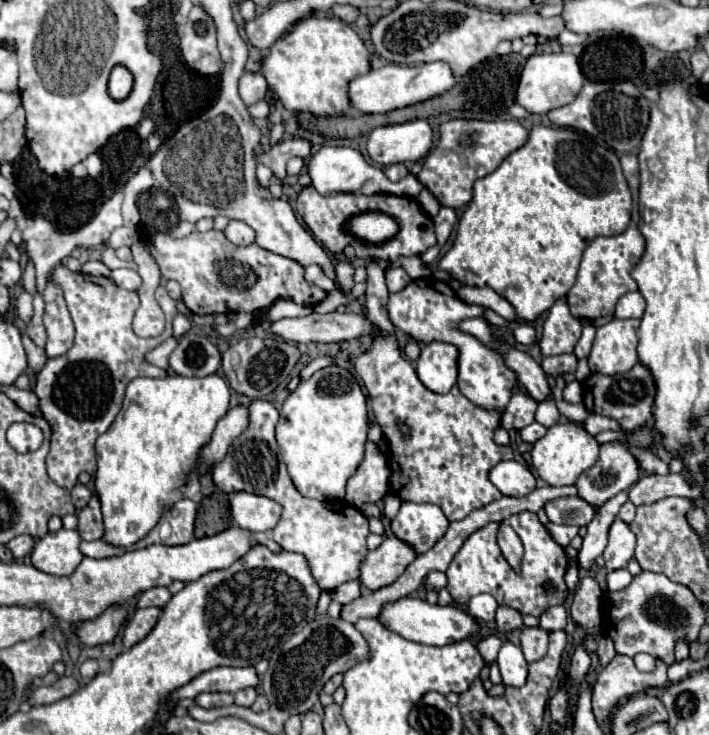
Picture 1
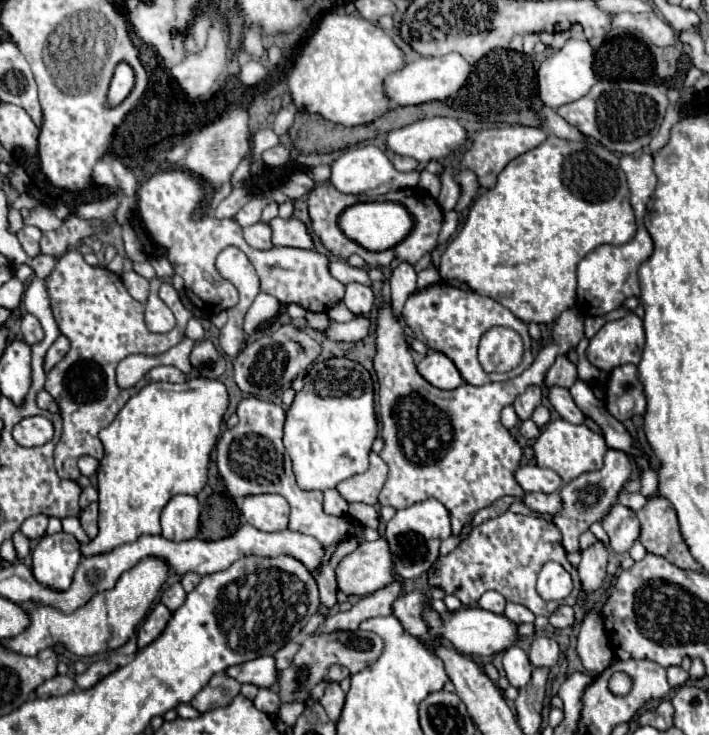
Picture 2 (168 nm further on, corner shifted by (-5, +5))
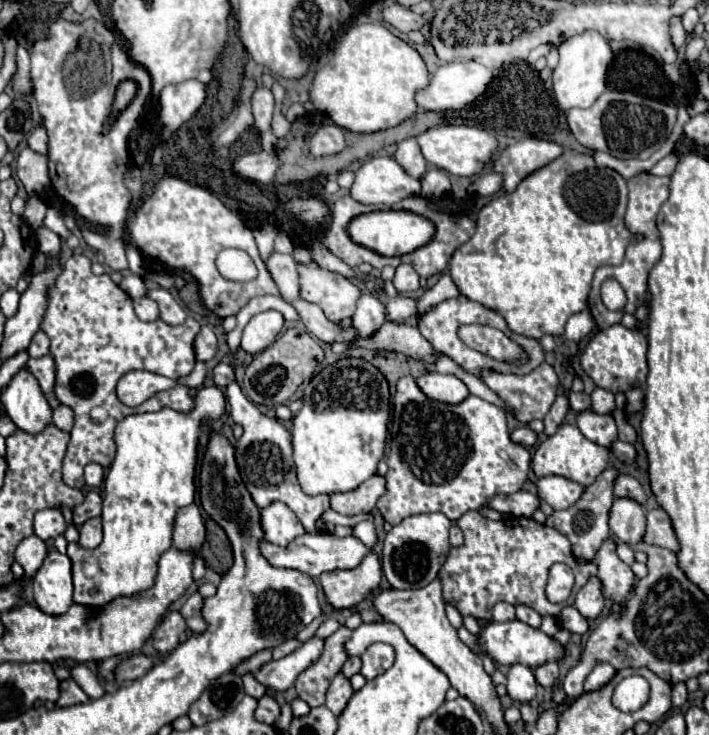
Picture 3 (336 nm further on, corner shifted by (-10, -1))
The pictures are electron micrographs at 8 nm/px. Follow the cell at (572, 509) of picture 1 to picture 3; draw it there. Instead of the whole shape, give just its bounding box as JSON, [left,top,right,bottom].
[489,490,539,518]

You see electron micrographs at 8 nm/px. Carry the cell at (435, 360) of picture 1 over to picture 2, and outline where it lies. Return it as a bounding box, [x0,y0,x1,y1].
[416,352,464,390]

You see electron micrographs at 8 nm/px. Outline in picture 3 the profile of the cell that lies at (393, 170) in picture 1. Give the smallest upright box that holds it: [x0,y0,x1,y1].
[395,138,427,178]

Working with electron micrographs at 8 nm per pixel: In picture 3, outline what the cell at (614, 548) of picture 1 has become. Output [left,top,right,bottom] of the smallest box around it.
[609,498,645,544]

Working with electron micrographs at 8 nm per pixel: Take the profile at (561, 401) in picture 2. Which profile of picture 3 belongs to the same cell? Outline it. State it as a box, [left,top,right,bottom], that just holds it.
[575,410,617,448]

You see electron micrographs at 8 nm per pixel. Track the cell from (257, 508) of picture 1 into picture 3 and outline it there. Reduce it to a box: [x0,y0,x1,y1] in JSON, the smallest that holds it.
[261,502,305,546]

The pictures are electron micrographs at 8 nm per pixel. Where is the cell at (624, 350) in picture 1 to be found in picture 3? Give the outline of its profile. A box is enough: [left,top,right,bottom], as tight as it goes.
[581,324,647,392]

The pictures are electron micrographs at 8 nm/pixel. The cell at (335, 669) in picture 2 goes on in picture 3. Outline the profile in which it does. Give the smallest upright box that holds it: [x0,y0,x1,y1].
[341,656,361,678]

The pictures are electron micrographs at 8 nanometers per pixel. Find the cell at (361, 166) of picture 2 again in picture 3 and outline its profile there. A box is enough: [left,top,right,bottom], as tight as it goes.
[351,156,421,206]

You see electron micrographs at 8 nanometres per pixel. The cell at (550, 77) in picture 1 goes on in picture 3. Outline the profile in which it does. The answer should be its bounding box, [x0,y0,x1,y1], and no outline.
[553,30,613,110]

